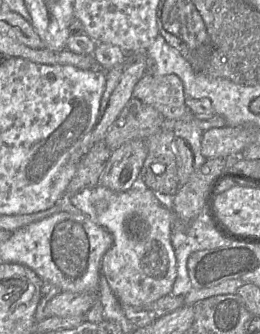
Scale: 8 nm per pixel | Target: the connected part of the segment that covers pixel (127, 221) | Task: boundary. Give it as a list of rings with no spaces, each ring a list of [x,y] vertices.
[[[140,176],[134,182],[132,188],[127,191],[124,191],[124,192],[116,192],[116,191],[110,190],[110,189],[98,184],[93,188],[84,189],[75,194],[67,194],[65,191],[65,197],[68,197],[70,203],[73,206],[75,206],[77,209],[79,209],[84,215],[88,216],[93,222],[104,227],[111,233],[112,237],[113,237],[113,244],[107,250],[107,252],[104,254],[104,256],[102,258],[101,273],[106,278],[112,292],[114,293],[116,298],[119,300],[121,305],[130,305],[133,307],[143,307],[143,306],[153,303],[153,302],[157,301],[158,299],[160,299],[164,296],[167,296],[171,293],[174,282],[177,277],[176,250],[174,249],[172,242],[171,242],[172,211],[171,211],[170,207],[164,206],[158,200],[155,192],[153,192],[152,190],[147,188],[147,186],[142,182]]]

